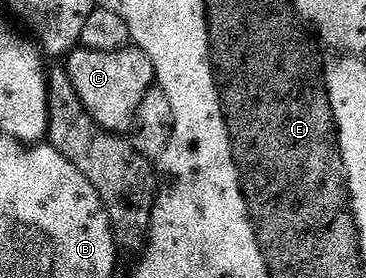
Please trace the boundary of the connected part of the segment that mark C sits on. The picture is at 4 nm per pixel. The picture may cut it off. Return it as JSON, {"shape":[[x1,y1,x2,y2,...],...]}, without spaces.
{"shape":[[77,48,67,55,66,69,74,84,74,92,78,92,78,100,82,100,86,112,90,112,101,128,121,136,127,135,135,127,142,100,146,92,153,89,156,81,152,61,139,48,118,52,94,52]]}

